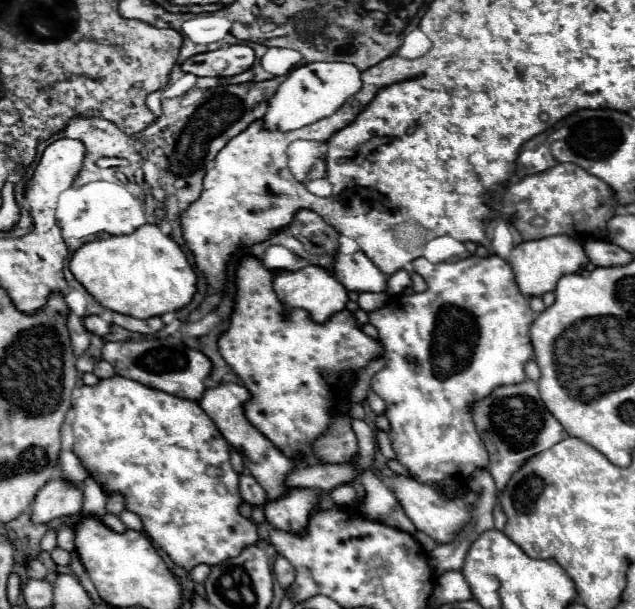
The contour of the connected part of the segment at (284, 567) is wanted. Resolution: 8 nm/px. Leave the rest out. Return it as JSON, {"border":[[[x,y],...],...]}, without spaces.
{"border":[[[278,556],[278,558],[274,560],[274,576],[276,576],[276,580],[280,582],[282,588],[288,588],[288,586],[294,582],[296,570],[294,570],[294,566],[292,566],[286,558]]]}

